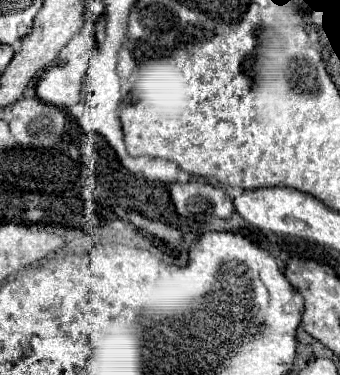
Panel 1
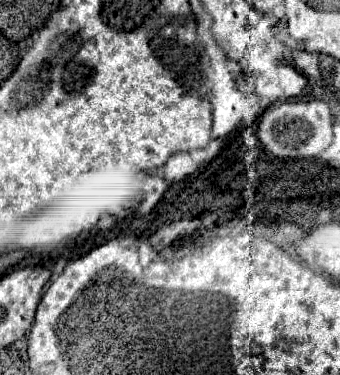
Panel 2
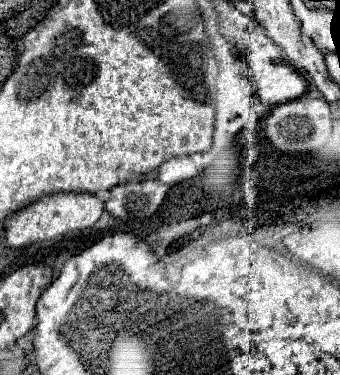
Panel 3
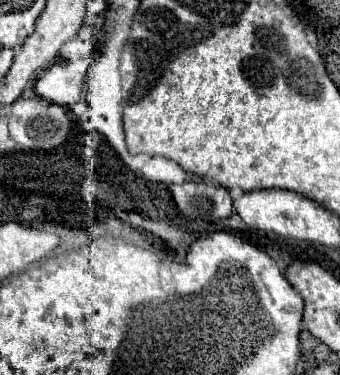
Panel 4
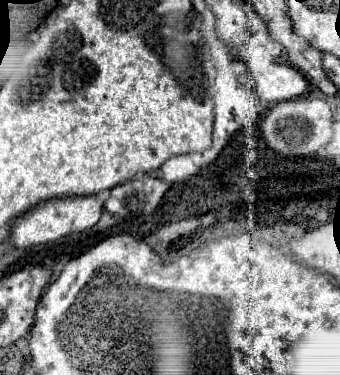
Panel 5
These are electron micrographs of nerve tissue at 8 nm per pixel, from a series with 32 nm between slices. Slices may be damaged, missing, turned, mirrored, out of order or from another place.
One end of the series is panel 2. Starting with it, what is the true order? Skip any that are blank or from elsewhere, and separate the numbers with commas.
2, 5, 3, 4, 1

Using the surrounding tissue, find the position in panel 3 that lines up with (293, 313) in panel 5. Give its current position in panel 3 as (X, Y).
(293, 313)

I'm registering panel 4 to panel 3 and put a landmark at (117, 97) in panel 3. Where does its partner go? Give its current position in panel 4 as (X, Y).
(222, 97)

